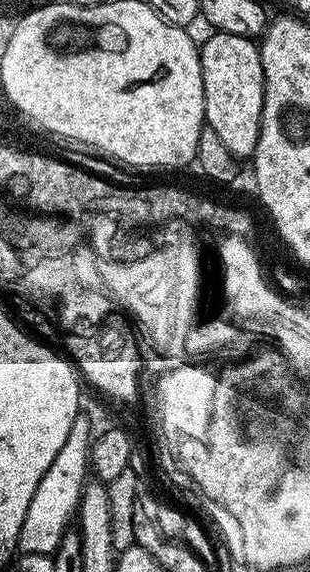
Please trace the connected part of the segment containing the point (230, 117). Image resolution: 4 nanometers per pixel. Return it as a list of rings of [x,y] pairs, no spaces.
[[[216,31],[208,35],[210,37],[199,45],[205,96],[205,125],[215,131],[215,135],[219,135],[223,147],[227,147],[233,157],[252,158],[259,139],[265,94],[263,63],[258,42],[243,35]]]

